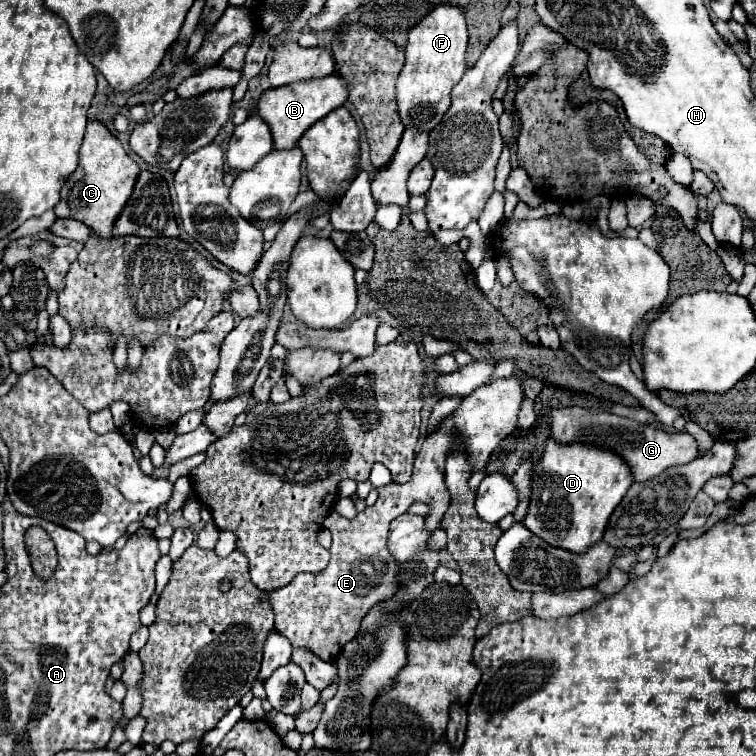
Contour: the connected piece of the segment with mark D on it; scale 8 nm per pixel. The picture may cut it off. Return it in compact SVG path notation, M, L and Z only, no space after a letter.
M547 438L541 462L535 460L531 468L533 494L523 524L551 546L577 554L585 552L591 544L601 540L611 512L631 484L633 474L629 474L629 466L625 466L617 454L607 454L601 446L589 446L583 442L561 446L561 442Z

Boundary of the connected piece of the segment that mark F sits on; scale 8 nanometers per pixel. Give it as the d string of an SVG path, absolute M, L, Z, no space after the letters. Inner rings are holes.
M437 6L411 32L405 48L405 66L397 80L399 116L421 116L421 132L431 132L451 106L451 88L465 72L467 24L457 6Z

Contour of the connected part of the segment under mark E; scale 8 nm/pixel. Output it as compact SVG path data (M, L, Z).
M519 376L493 380L487 386L477 388L469 398L463 398L459 408L441 420L439 428L425 436L421 450L415 456L413 476L407 484L387 484L379 488L379 498L373 506L367 506L353 520L339 516L335 510L327 514L323 528L333 534L331 562L319 572L301 572L287 586L267 594L267 602L275 614L275 628L297 646L313 650L319 658L335 662L341 646L353 640L363 616L381 600L389 600L397 592L397 562L387 548L389 522L405 514L415 502L429 506L425 526L433 532L443 514L449 508L451 494L445 486L445 460L453 452L453 446L463 444L471 472L485 468L489 454L501 438L509 436L517 428L517 416L525 402L525 388Z

